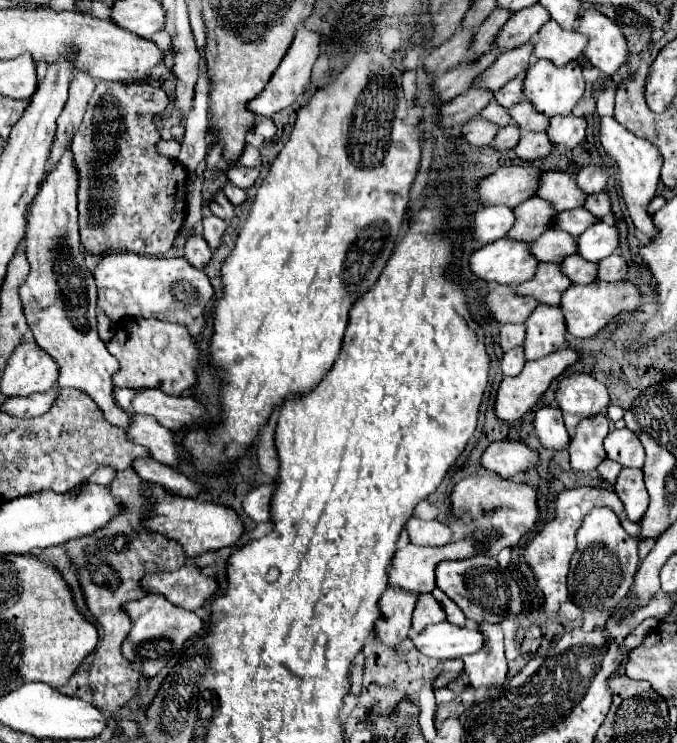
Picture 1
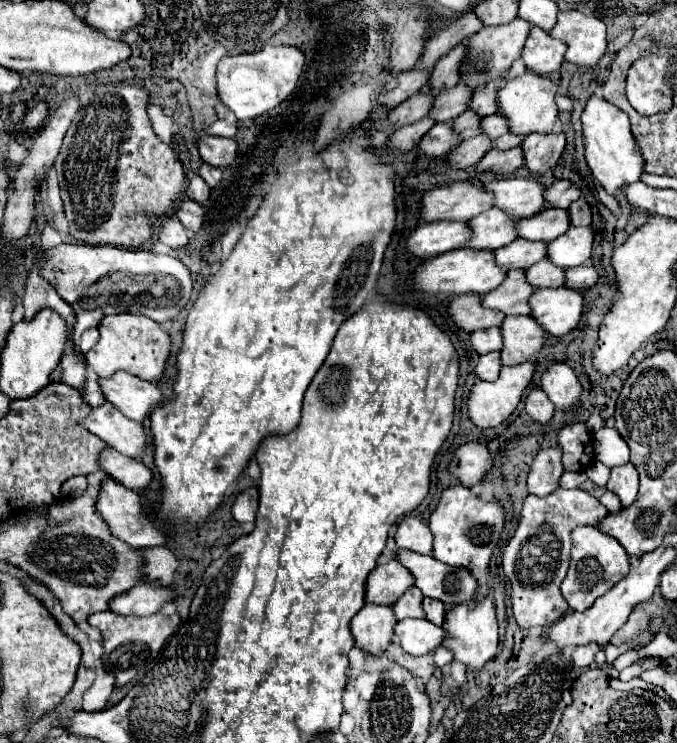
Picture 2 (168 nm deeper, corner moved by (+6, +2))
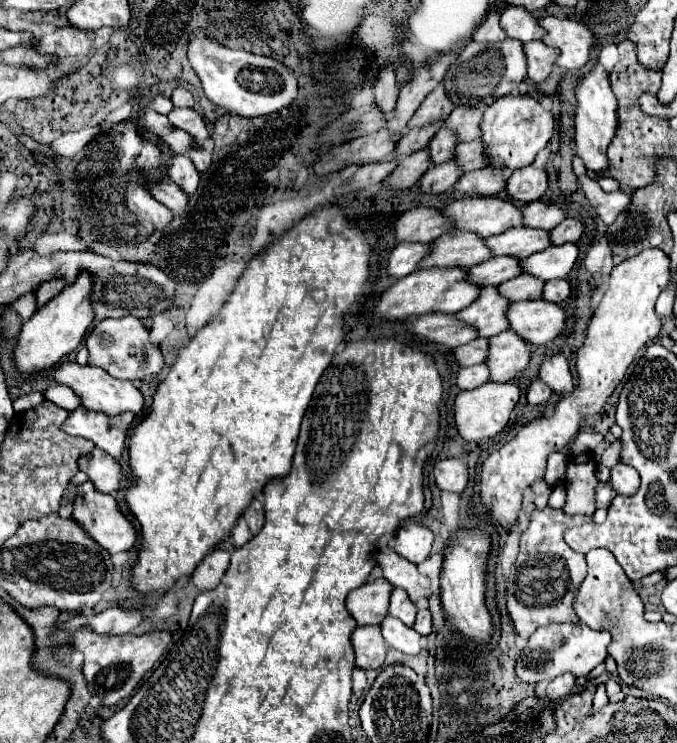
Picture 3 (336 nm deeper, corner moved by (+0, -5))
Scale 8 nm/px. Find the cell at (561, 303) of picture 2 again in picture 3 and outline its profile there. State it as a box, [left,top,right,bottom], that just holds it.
[507,301,567,345]

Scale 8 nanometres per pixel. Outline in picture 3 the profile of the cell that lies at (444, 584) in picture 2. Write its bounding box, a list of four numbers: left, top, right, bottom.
[375,551,435,601]

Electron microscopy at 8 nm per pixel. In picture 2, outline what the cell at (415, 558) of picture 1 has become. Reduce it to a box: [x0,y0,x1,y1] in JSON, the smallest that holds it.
[365,558,413,606]

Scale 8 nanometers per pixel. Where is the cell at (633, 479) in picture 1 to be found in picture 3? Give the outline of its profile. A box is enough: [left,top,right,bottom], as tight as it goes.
[611,463,639,495]

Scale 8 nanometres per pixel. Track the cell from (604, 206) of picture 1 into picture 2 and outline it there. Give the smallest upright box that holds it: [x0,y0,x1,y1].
[567,198,591,226]

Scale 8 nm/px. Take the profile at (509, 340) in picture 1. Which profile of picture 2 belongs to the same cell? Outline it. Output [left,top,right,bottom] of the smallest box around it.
[469,328,501,354]

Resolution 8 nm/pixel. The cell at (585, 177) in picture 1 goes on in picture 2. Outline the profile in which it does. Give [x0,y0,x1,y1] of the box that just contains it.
[545,180,581,210]

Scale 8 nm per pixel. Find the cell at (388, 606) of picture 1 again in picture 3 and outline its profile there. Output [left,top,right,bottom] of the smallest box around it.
[351,625,387,669]

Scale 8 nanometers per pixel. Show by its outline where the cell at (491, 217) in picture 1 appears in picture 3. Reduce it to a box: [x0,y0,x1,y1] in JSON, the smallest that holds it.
[389,243,431,277]

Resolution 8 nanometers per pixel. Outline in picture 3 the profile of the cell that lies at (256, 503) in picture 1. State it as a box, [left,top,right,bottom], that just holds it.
[243,499,265,533]

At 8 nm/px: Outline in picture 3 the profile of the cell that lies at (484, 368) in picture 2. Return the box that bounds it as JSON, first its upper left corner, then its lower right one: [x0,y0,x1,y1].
[457,365,489,389]

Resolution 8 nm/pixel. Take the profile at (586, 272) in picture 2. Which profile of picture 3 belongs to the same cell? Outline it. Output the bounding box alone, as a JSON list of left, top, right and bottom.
[545,279,573,303]

